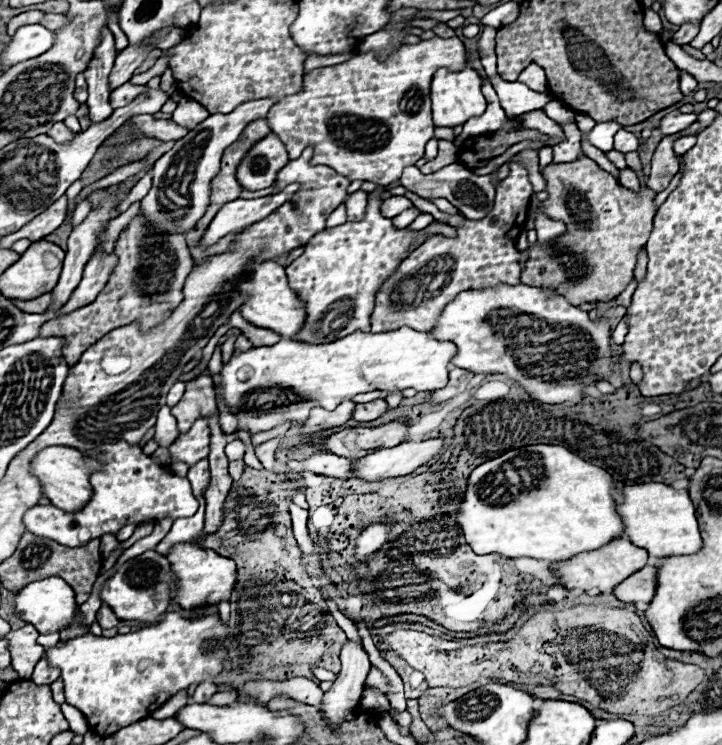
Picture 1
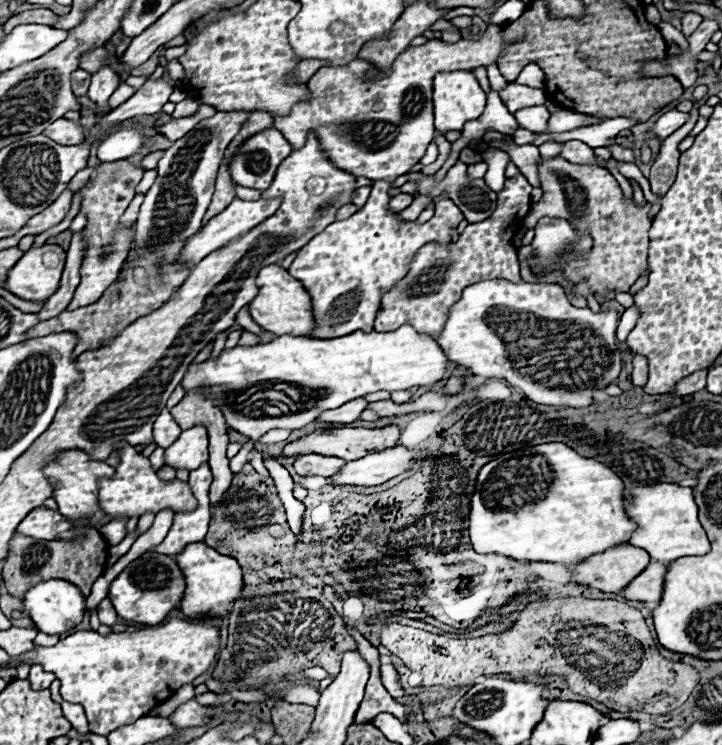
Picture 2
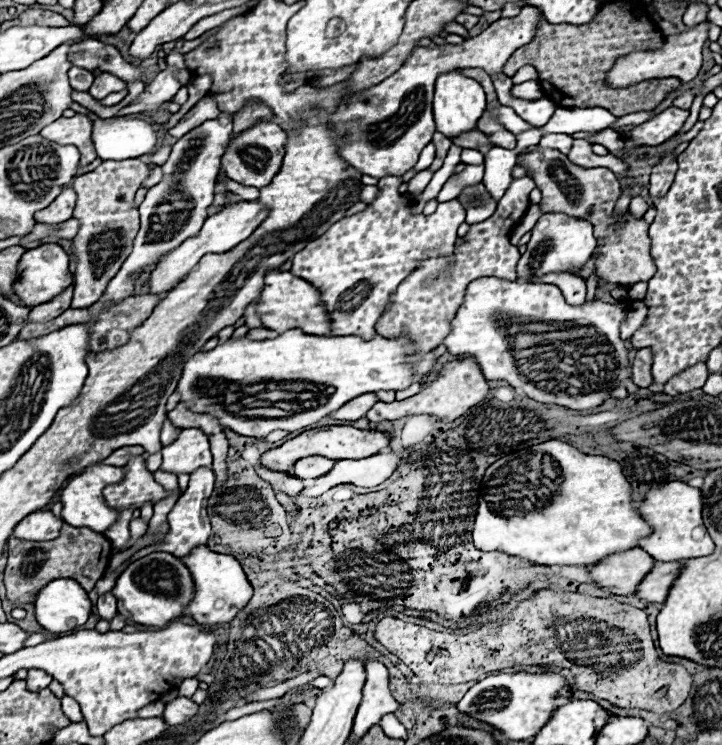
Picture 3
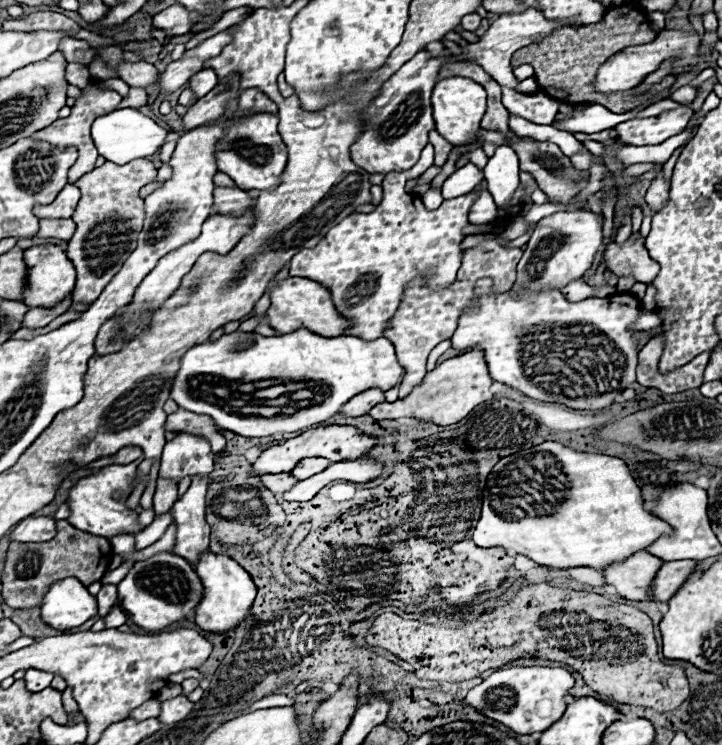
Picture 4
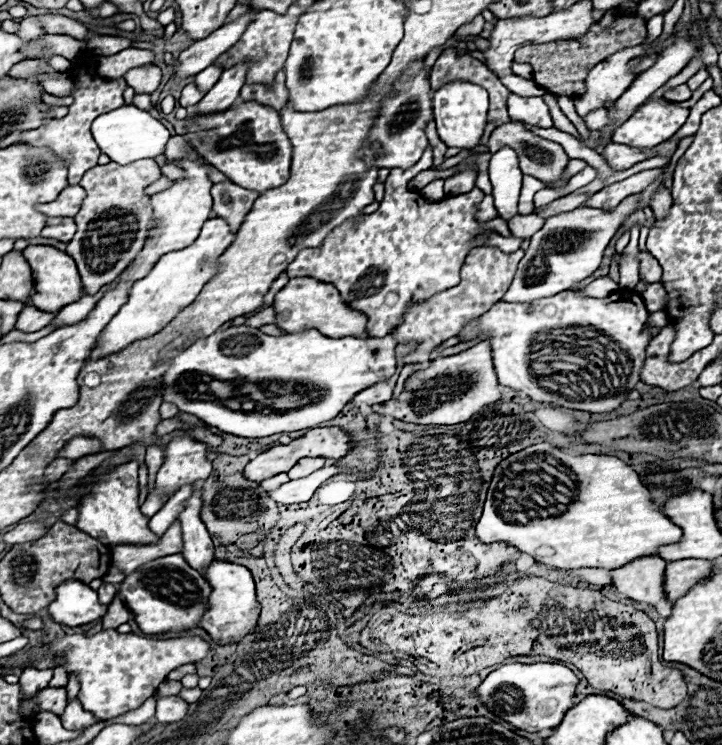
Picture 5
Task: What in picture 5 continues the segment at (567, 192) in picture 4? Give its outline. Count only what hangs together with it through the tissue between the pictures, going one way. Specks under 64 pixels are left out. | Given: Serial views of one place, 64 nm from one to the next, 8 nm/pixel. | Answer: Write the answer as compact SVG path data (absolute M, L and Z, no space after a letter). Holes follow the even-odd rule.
M508 122L508 124L498 126L498 128L492 132L490 140L488 140L490 152L498 152L498 150L504 148L504 146L510 146L510 148L516 150L518 160L520 160L520 170L522 170L524 174L534 176L534 178L538 178L538 180L544 180L544 182L548 182L552 188L566 184L566 182L560 182L560 174L564 172L564 168L566 168L566 164L568 164L568 156L566 156L566 152L560 148L560 144L536 136L534 132L526 130L524 124L520 124L520 122Z

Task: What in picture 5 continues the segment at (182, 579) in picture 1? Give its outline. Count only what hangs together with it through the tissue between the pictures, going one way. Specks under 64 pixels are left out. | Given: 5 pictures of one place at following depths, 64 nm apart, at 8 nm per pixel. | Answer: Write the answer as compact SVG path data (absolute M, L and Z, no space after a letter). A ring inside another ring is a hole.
M214 560L210 564L210 568L206 570L204 578L210 582L210 586L214 590L210 594L210 600L208 600L210 602L208 612L204 614L200 626L212 636L214 642L218 642L222 646L236 644L246 634L252 634L256 630L256 626L258 626L260 602L256 598L256 586L254 586L250 570L244 568L244 566L238 566L238 564Z

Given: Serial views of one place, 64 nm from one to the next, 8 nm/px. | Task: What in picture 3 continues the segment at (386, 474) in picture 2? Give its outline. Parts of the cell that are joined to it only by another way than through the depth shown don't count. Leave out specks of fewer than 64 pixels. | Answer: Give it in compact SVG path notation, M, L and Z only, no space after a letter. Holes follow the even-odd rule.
M394 452L372 454L362 460L338 460L336 466L328 474L316 478L312 486L304 486L298 496L314 498L336 484L354 484L354 486L364 486L364 488L376 486L384 482L386 478L390 478L398 462L400 462L400 456Z

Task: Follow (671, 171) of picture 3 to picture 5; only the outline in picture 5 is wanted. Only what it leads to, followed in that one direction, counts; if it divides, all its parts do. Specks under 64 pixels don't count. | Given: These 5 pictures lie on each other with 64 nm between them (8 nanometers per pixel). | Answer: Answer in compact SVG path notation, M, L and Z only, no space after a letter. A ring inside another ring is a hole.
M666 188L656 190L656 192L652 194L652 198L650 198L650 208L652 208L656 220L664 220L664 216L668 216L670 206L672 206L672 196L670 196L670 192L668 192Z

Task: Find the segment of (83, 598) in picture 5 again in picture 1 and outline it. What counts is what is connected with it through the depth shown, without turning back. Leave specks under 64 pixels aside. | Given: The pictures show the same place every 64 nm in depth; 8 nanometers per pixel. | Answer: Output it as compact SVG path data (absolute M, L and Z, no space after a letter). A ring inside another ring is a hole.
M56 576L40 580L40 582L30 582L16 594L16 614L22 620L34 624L40 634L44 634L44 632L60 632L60 630L68 628L76 620L76 614L78 614L76 594L74 594L70 584L66 584L64 580L60 580Z

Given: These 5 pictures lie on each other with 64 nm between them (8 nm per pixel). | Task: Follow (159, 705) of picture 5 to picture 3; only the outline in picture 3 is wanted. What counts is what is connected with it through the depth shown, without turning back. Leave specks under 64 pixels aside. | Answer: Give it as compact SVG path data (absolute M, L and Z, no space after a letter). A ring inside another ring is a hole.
M176 698L172 702L166 702L162 718L164 718L166 724L176 726L176 724L184 724L184 722L192 720L196 712L198 712L196 702L192 702L190 698Z

